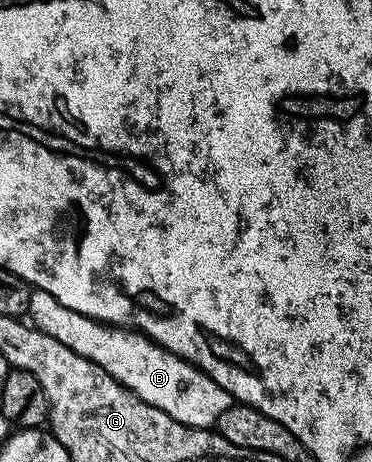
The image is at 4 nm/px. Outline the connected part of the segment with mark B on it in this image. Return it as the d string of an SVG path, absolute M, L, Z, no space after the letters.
M34 289L29 296L29 313L32 325L47 332L47 336L55 336L59 344L67 344L71 352L79 352L87 360L99 364L119 384L123 384L135 396L139 396L147 404L167 412L179 424L208 427L211 418L201 414L197 406L193 406L197 394L205 394L211 390L211 383L191 362L184 362L177 354L163 349L152 342L147 335L132 328L122 328L108 322L97 322L94 318L83 316L55 300L51 292Z

